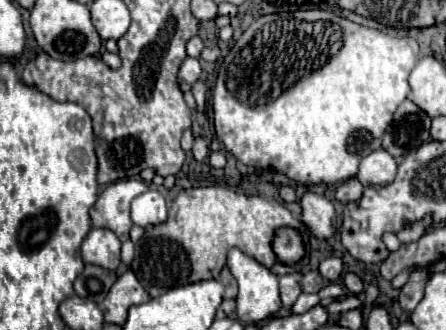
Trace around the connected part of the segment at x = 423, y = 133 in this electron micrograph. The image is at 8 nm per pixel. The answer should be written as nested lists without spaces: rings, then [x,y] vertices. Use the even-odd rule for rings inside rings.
[[[404,100],[396,108],[392,124],[384,132],[382,148],[394,158],[400,158],[424,142],[430,142],[430,116],[414,102]]]

